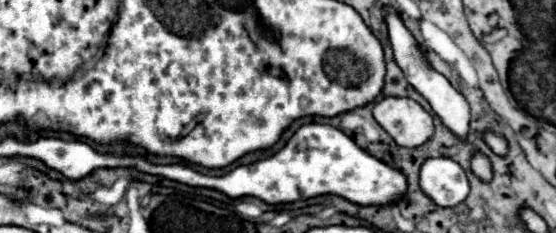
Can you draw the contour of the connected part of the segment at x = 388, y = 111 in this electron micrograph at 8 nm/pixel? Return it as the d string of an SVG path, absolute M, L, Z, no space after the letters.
M386 97L374 105L374 119L400 147L420 147L434 137L434 119L414 99Z

